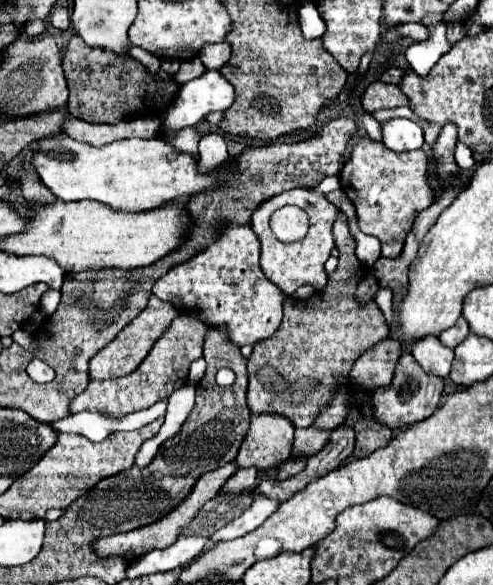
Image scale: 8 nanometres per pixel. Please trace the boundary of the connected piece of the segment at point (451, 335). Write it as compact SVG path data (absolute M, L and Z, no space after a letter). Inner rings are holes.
M459 318L455 326L443 330L443 334L439 334L439 340L441 340L445 346L455 348L457 344L461 344L461 342L467 338L467 334L469 334L469 324L467 324L465 318Z

